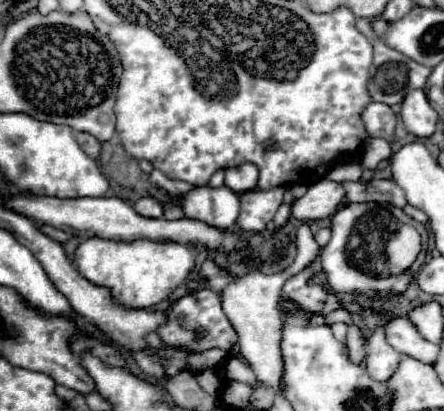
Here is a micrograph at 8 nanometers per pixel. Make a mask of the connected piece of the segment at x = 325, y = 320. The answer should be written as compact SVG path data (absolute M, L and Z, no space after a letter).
M338 308L338 310L334 310L334 312L332 312L332 314L328 314L328 316L318 316L318 314L314 314L314 316L310 318L310 322L322 322L322 324L346 322L346 324L350 324L350 322L352 322L352 318L350 318L350 314L348 314L344 308Z

